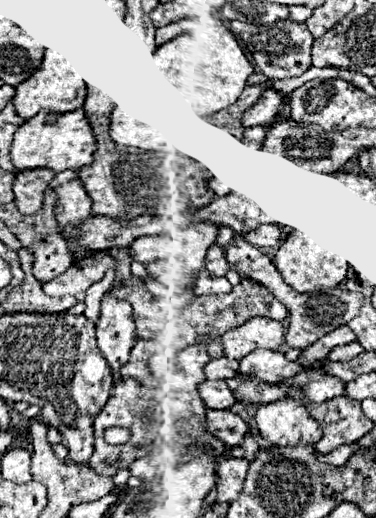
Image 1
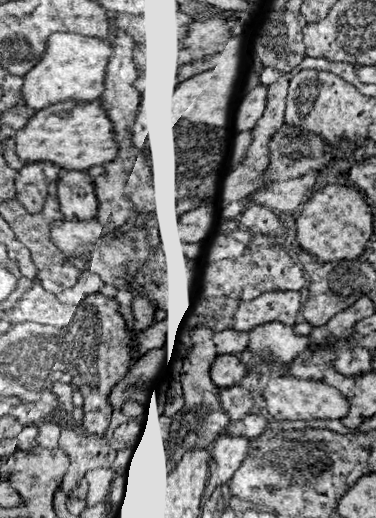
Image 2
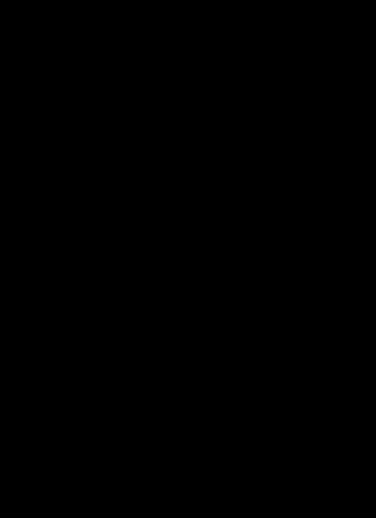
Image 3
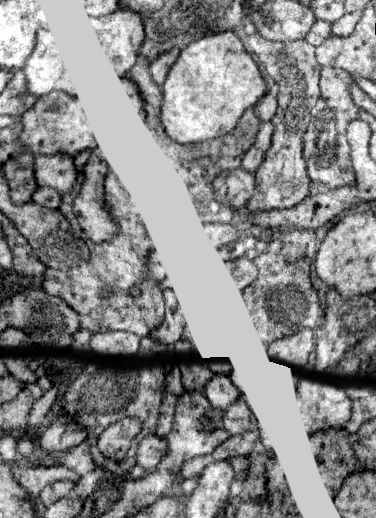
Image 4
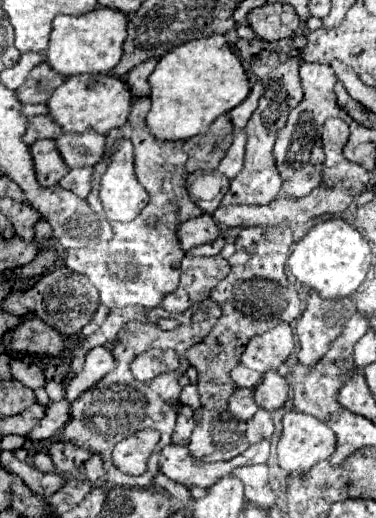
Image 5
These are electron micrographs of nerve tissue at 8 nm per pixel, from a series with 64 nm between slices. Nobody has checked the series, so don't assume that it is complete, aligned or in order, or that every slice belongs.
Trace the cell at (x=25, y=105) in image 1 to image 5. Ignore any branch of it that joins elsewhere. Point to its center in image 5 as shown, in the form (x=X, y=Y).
(x=89, y=44)

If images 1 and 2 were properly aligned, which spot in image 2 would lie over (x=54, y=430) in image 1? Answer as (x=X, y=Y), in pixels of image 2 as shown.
(x=80, y=398)

